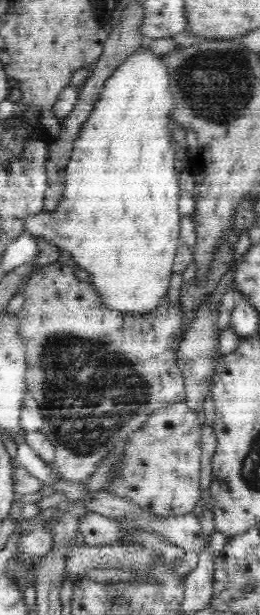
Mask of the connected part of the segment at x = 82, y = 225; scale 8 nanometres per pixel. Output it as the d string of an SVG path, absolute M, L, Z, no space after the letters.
M139 45L137 49L133 49L129 53L129 57L119 65L118 69L108 78L89 115L89 119L85 121L79 133L79 137L75 140L72 147L72 156L66 167L65 183L63 185L63 197L61 203L57 206L53 213L45 213L43 215L31 215L24 222L24 230L27 234L33 235L35 238L45 238L50 244L56 245L64 252L65 257L70 259L73 266L85 269L89 273L92 287L98 293L102 305L113 311L120 311L123 314L132 315L150 315L161 305L169 283L171 283L171 274L174 267L174 259L176 249L179 243L179 222L180 212L178 210L179 199L179 173L177 173L177 159L175 141L172 138L171 128L175 125L170 117L171 103L174 102L170 93L169 75L166 65L160 61L159 56Z

